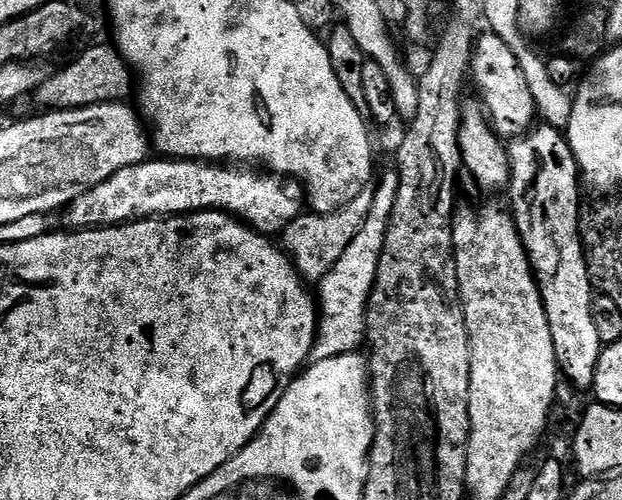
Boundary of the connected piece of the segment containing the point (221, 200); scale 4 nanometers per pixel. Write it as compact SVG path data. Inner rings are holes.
M163 156L154 158L138 164L130 164L114 172L110 180L98 184L90 192L69 202L66 207L68 222L72 225L69 227L76 230L91 230L101 226L123 226L125 222L134 222L141 218L193 214L199 210L221 210L223 214L230 214L233 218L240 219L260 234L280 236L297 216L305 213L306 190L295 180L285 181L283 177L271 172L265 172L260 168L249 168L244 164L213 164L195 160L173 160Z

